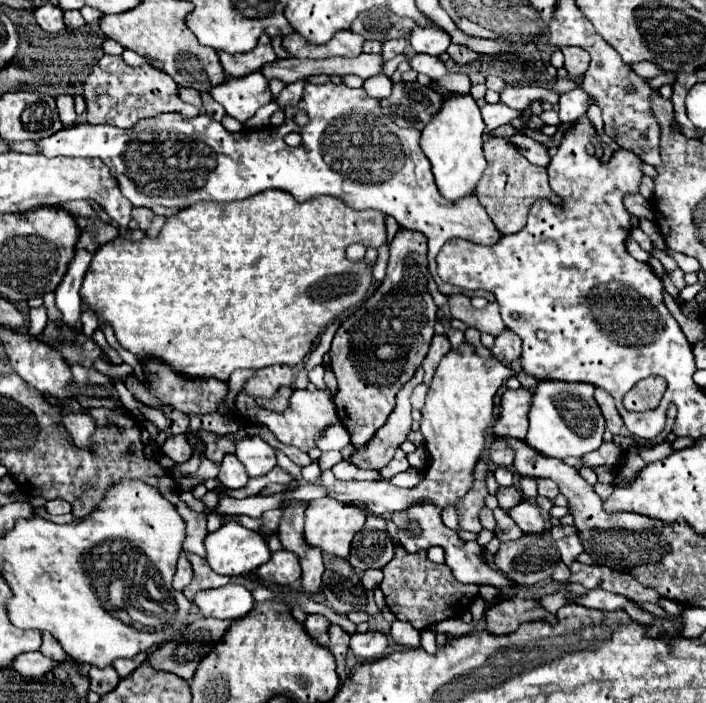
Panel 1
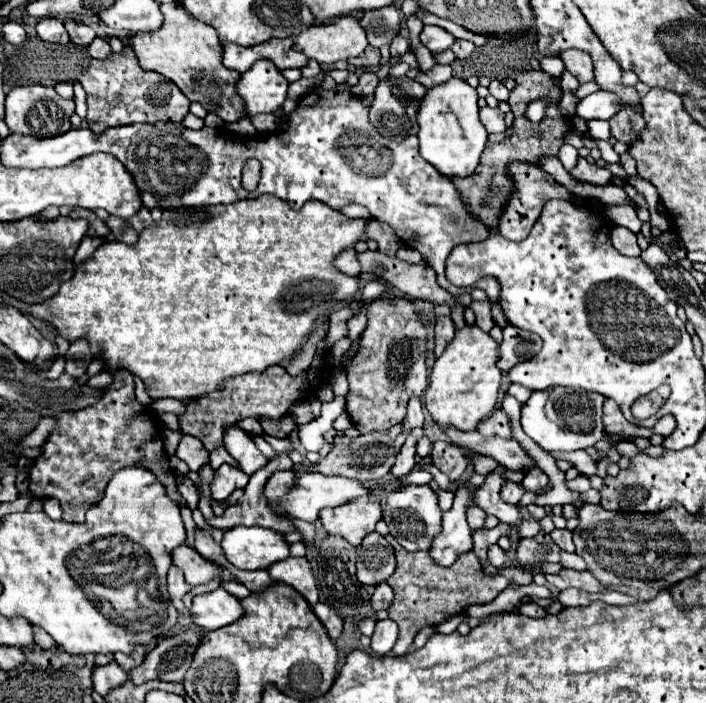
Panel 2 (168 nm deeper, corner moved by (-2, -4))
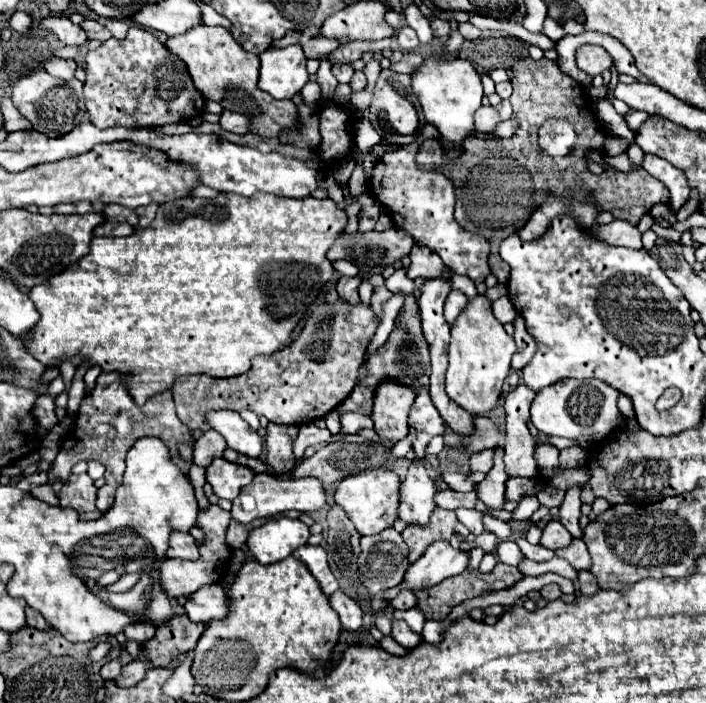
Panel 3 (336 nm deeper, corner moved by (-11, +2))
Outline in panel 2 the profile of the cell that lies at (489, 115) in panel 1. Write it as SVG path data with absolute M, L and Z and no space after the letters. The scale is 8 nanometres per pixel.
M483 107L479 111L479 117L481 117L481 123L485 125L487 133L505 133L507 125L505 125L505 113L501 113L497 107L491 109L491 107Z

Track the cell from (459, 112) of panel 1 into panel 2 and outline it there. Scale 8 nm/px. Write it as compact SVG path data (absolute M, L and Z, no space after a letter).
M449 79L427 91L417 115L419 123L419 153L445 177L471 177L479 165L481 151L487 141L487 131L479 119L477 93L463 79Z

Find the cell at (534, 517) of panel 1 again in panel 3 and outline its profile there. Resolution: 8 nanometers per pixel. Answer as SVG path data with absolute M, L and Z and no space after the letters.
M496 447L494 449L494 467L486 473L486 479L482 483L478 483L478 499L482 499L486 503L486 507L492 509L502 509L504 505L504 483L508 479L508 473L504 469L504 461L502 461L504 449Z

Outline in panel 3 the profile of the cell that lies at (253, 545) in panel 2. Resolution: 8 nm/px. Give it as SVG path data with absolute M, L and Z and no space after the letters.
M278 517L274 521L266 521L258 529L252 529L248 549L262 565L270 565L286 559L300 545L306 545L308 537L310 529L300 519Z

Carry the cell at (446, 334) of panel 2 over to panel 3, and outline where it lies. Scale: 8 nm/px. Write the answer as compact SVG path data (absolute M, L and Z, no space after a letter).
M450 291L448 299L446 299L446 305L444 305L444 317L448 323L454 323L454 319L460 315L460 311L466 307L468 299L462 291Z

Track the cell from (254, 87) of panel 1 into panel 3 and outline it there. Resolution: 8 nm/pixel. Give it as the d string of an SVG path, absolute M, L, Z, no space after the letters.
M288 45L284 49L270 47L260 53L260 81L258 87L270 93L274 99L294 97L308 81L306 57L300 45Z

